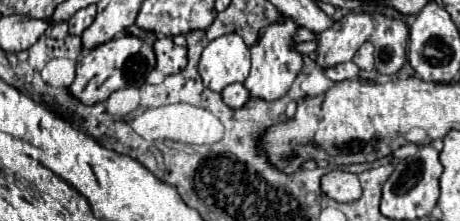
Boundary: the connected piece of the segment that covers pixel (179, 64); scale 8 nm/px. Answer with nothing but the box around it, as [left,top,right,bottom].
[153,35,187,75]

